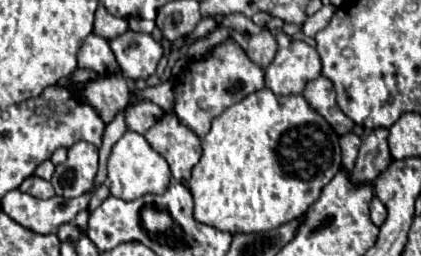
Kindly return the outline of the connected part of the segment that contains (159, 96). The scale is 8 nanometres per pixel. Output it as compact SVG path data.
M169 81L155 87L147 87L143 90L139 90L136 87L129 87L129 93L135 93L141 98L153 101L153 103L159 105L165 112L170 112L174 106L174 91Z

